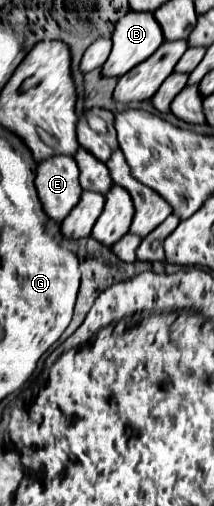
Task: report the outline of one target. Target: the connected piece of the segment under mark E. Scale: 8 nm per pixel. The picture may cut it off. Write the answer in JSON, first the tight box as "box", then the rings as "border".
{"box":[35,156,81,222],"border":[[[51,156],[39,162],[35,170],[35,188],[45,214],[55,222],[63,222],[81,198],[75,160],[71,156]]]}

